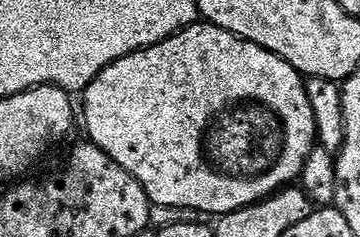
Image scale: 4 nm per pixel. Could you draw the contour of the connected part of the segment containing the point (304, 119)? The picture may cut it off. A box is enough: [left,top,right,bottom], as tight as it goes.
[83,21,317,217]

